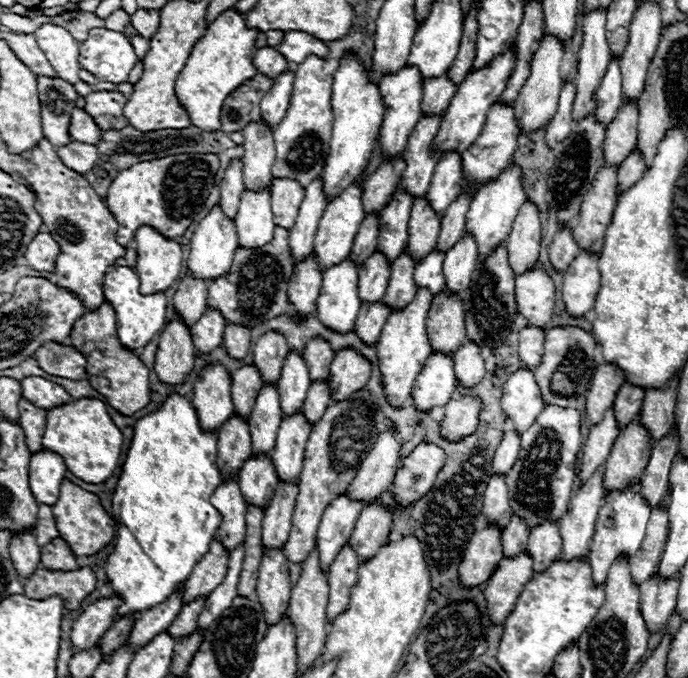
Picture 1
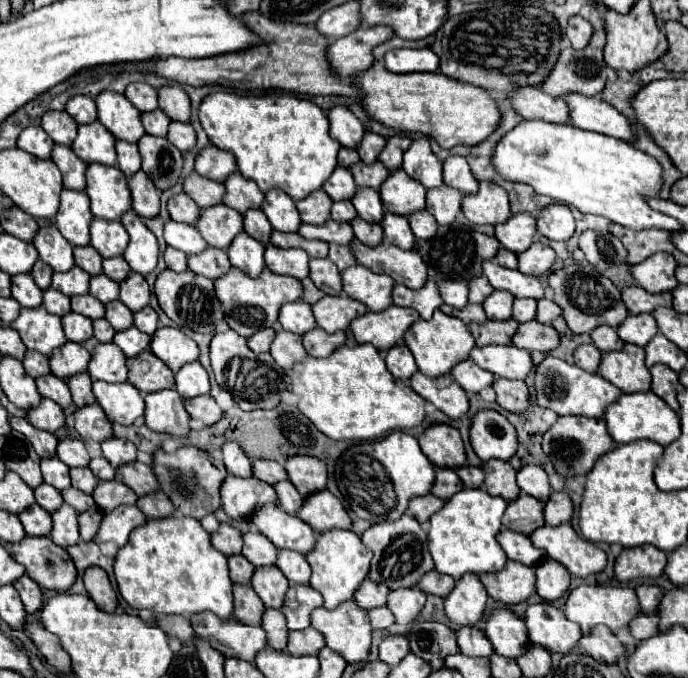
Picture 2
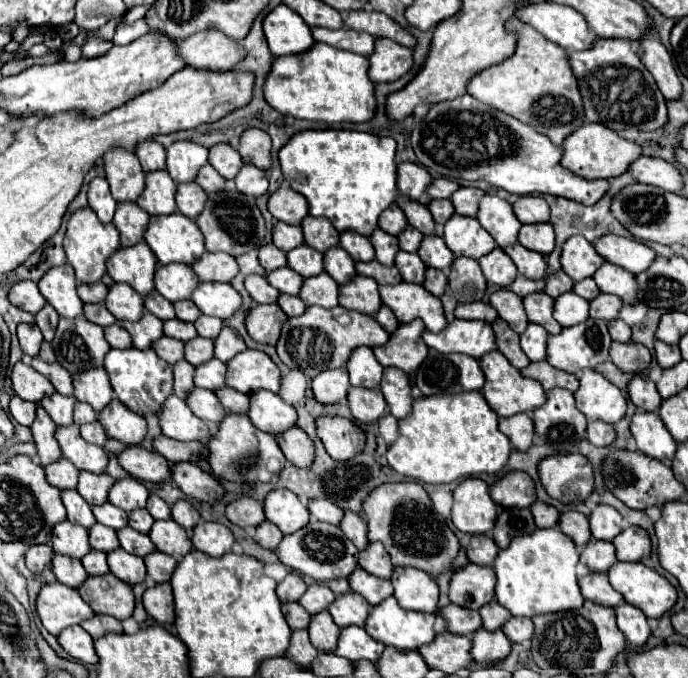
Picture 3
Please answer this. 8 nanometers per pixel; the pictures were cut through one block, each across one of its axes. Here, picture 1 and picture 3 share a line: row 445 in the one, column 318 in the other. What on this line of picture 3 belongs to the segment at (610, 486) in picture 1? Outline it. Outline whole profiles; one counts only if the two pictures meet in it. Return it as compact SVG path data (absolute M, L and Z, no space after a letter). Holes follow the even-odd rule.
M324 610L322 614L312 616L308 632L310 632L310 642L314 644L314 648L318 652L334 652L336 650L340 628L330 618L328 610Z

